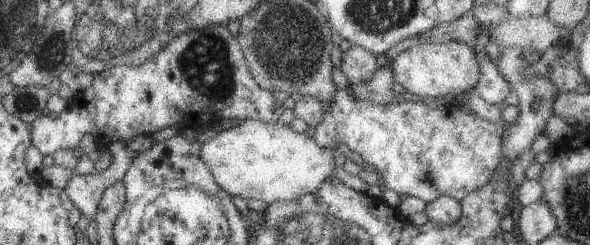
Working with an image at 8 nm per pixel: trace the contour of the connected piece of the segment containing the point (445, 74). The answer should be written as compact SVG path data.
M460 42L415 44L391 58L390 68L396 84L400 84L410 94L422 96L424 100L438 96L453 99L455 96L477 90L482 84L480 66L472 48Z

